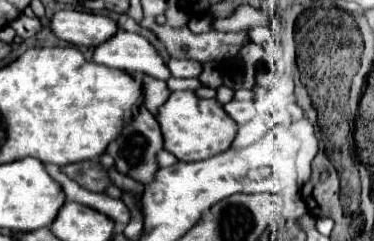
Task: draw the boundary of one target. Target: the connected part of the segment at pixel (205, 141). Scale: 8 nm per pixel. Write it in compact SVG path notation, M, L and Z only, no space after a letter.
M173 91L169 99L159 107L155 117L161 127L163 147L173 153L179 161L203 161L221 151L227 151L237 135L235 121L225 115L217 99L199 99L195 91Z

